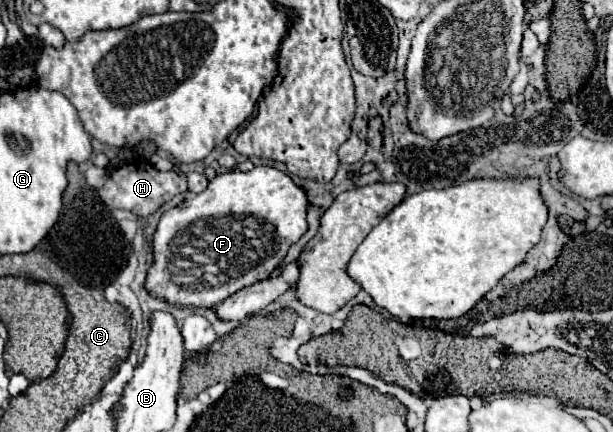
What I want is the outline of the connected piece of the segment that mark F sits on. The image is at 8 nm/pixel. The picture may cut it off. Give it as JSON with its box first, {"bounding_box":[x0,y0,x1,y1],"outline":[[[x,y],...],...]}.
{"bounding_box":[146,165,308,307],"outline":[[[258,165],[246,173],[238,169],[220,173],[202,193],[182,201],[170,211],[164,211],[154,233],[154,273],[150,265],[146,289],[152,295],[164,297],[172,303],[188,307],[214,307],[236,291],[272,275],[272,271],[286,257],[290,245],[308,231],[306,211],[306,189],[296,185],[284,171],[276,167]]]}

